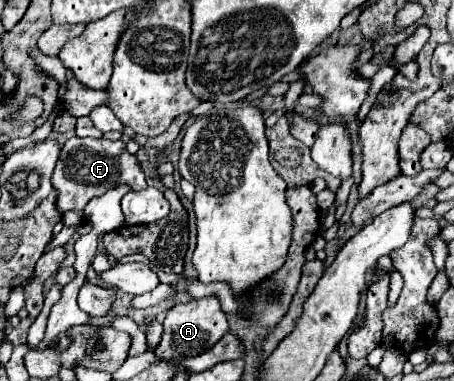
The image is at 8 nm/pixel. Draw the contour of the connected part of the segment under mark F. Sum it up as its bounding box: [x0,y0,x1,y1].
[51,138,147,214]

